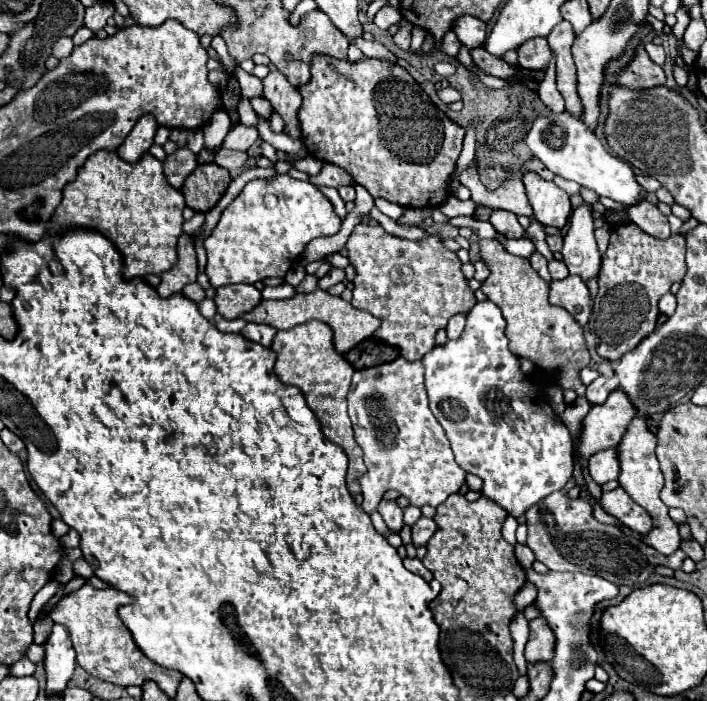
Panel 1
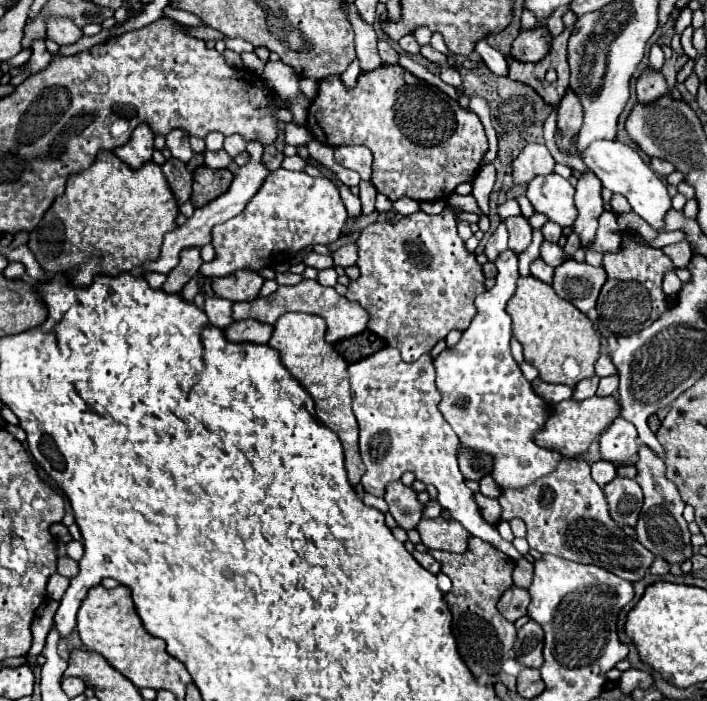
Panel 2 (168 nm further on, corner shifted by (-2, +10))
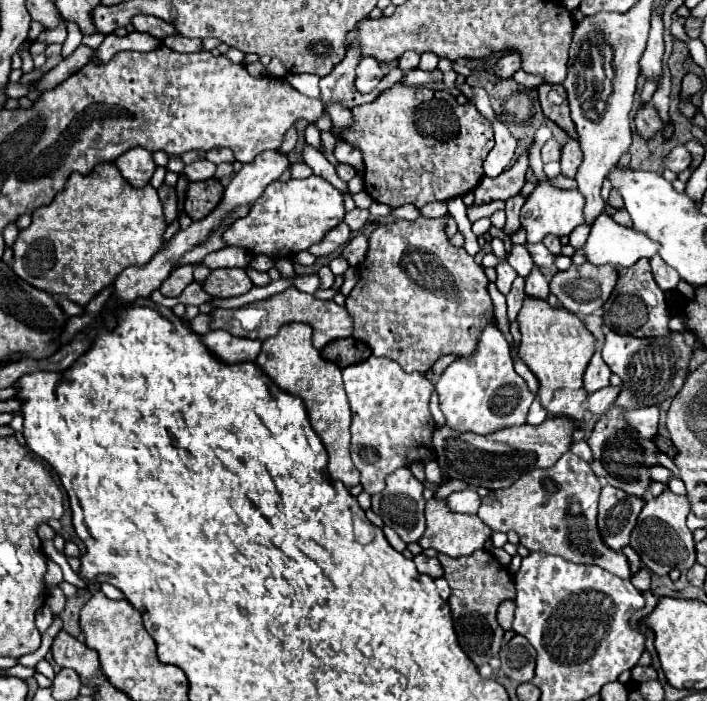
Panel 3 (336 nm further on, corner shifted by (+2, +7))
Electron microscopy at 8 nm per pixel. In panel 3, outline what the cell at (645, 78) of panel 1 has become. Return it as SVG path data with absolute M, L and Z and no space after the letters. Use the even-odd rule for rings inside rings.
M642 105L642 107L638 109L638 113L636 113L634 123L636 123L636 131L638 131L640 137L644 137L646 141L654 139L656 133L664 129L664 123L662 123L660 117L658 117L658 111L656 111L652 105Z

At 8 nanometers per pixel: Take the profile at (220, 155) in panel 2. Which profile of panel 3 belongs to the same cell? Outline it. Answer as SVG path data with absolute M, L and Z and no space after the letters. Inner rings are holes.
M206 159L194 161L194 163L190 163L190 165L186 165L182 169L182 173L186 175L188 181L206 181L206 179L210 179L214 175L214 171L216 171L216 165L206 161Z

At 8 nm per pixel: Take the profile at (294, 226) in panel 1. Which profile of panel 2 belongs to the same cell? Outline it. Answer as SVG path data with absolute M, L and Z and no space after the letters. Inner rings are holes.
M278 168L266 176L262 188L250 198L240 216L212 228L212 246L216 258L202 264L200 274L230 276L238 270L262 270L274 266L282 258L290 258L296 252L314 244L332 244L348 218L348 212L340 200L338 188L326 178L312 178L306 172L290 172Z

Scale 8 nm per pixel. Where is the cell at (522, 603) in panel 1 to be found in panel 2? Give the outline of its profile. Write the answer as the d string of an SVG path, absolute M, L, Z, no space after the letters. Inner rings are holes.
M512 586L508 588L500 602L498 602L498 610L502 612L502 616L510 622L516 622L520 616L526 614L526 608L530 604L530 594L526 588L520 588L520 586Z

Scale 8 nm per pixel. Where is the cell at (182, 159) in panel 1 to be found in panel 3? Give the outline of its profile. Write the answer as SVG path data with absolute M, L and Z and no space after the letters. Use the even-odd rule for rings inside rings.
M162 185L160 189L158 189L158 195L160 195L160 201L162 201L162 205L164 205L164 217L166 217L166 223L170 225L174 219L176 219L176 191L174 189L170 189L170 187L166 187L166 185Z

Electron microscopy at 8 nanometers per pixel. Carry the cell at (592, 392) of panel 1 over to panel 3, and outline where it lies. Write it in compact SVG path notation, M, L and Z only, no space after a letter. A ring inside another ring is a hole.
M608 385L608 387L598 389L596 393L592 393L588 397L588 409L590 409L590 413L594 413L594 415L606 413L612 407L612 403L616 401L618 393L620 393L620 387L614 387L614 385Z

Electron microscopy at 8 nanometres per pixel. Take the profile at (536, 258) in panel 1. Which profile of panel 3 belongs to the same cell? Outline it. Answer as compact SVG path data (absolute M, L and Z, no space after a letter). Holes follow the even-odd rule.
M538 267L532 269L532 273L526 277L526 295L528 297L536 297L536 299L548 299L548 281L546 277L540 273Z

